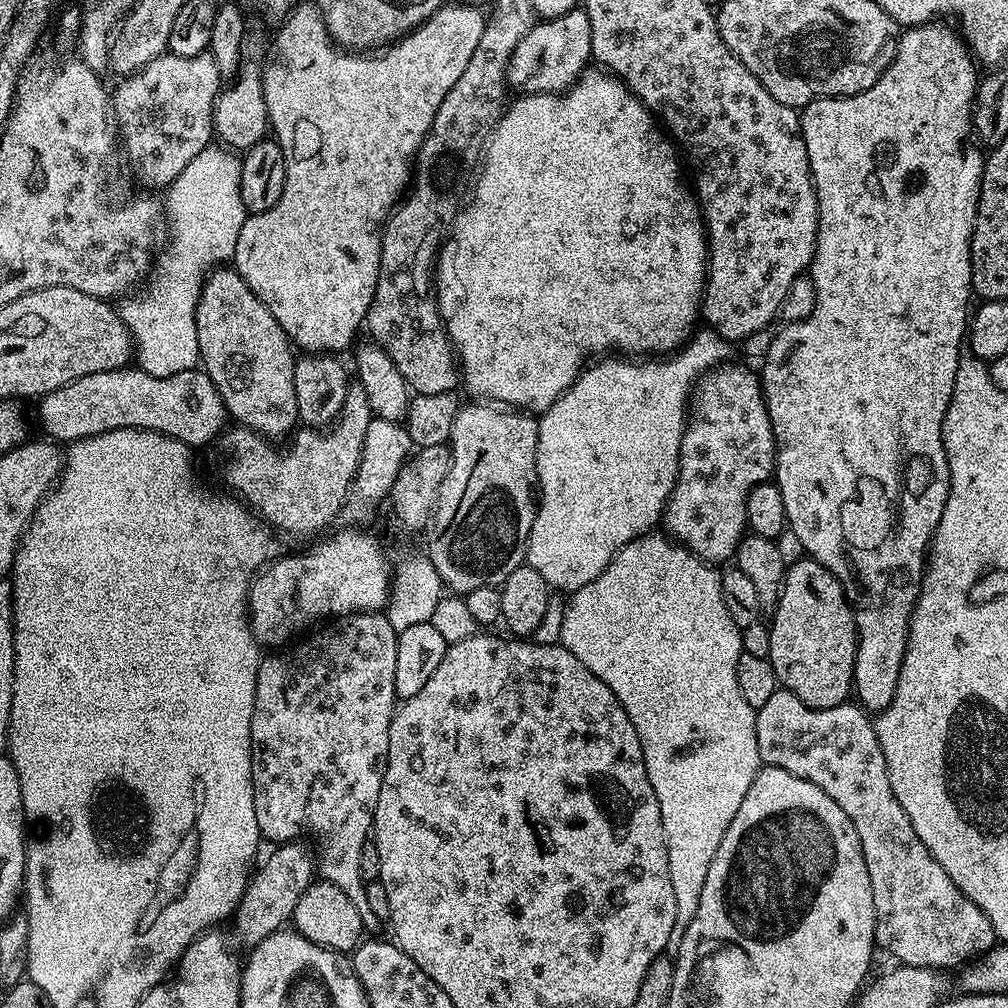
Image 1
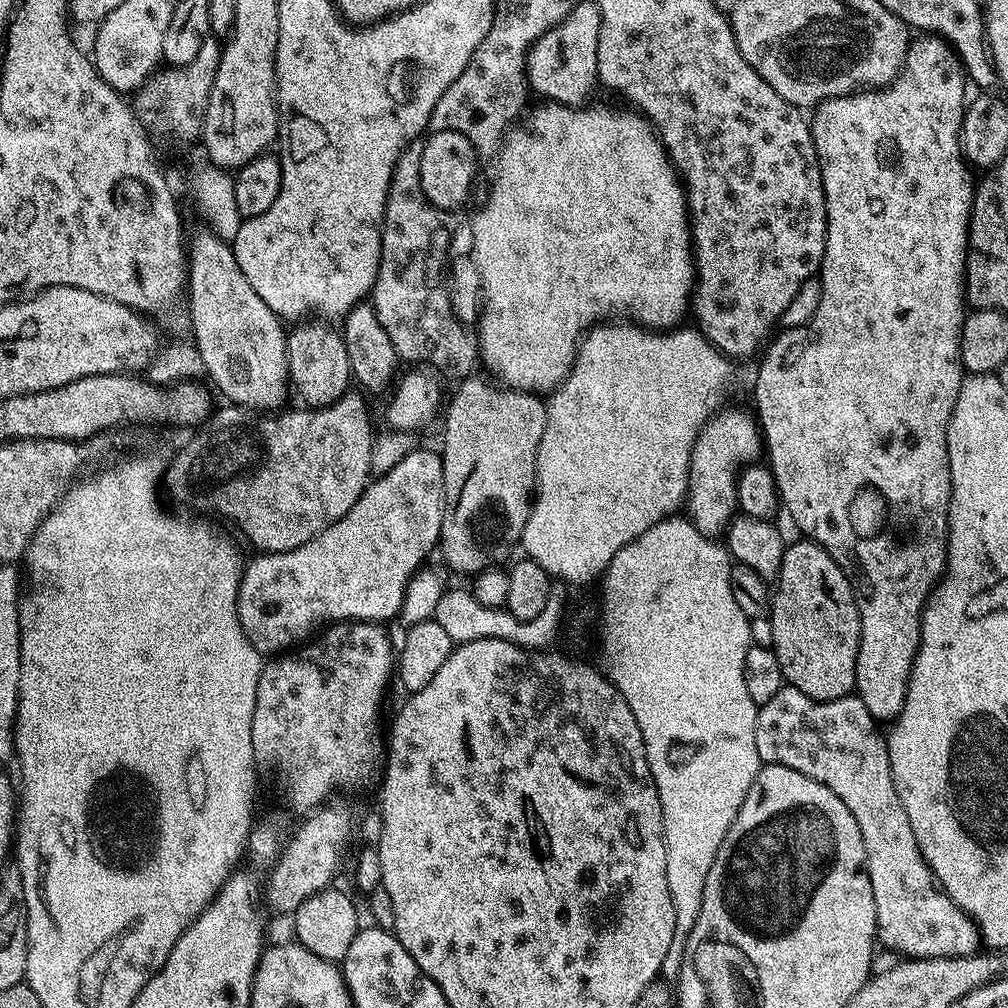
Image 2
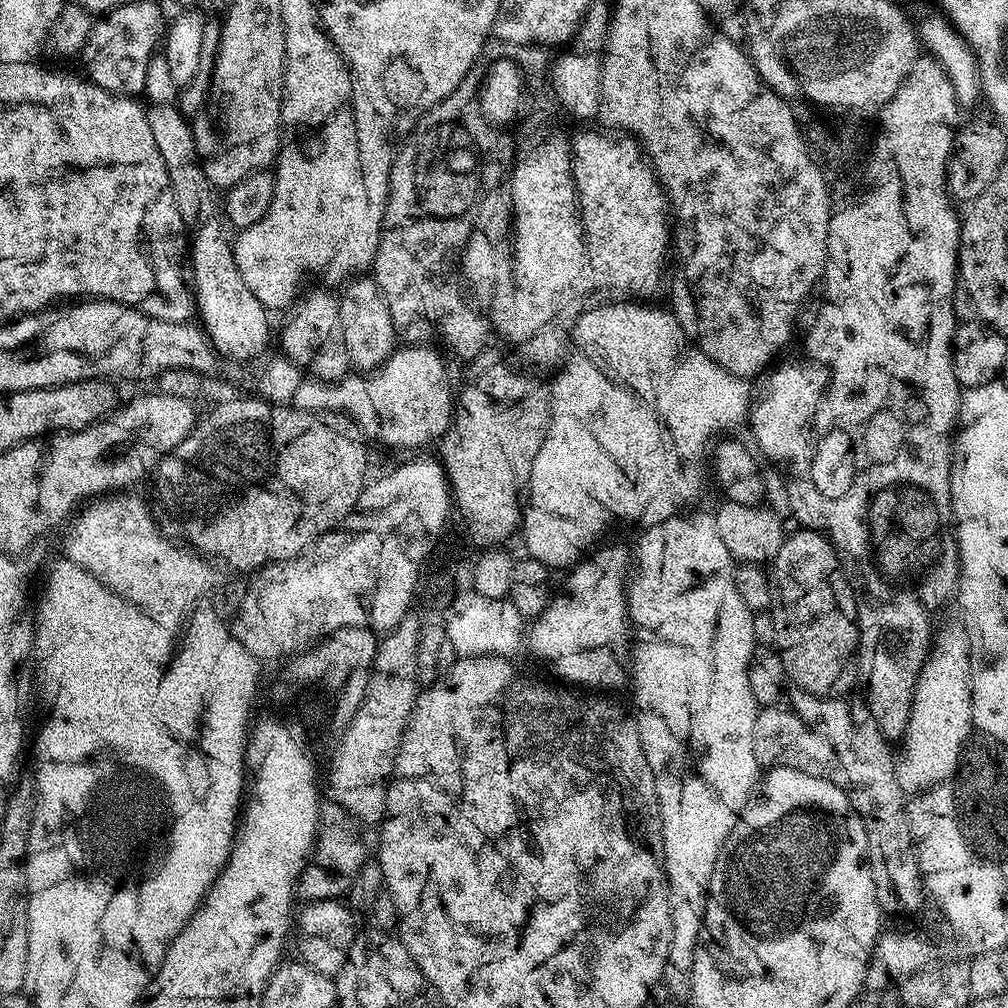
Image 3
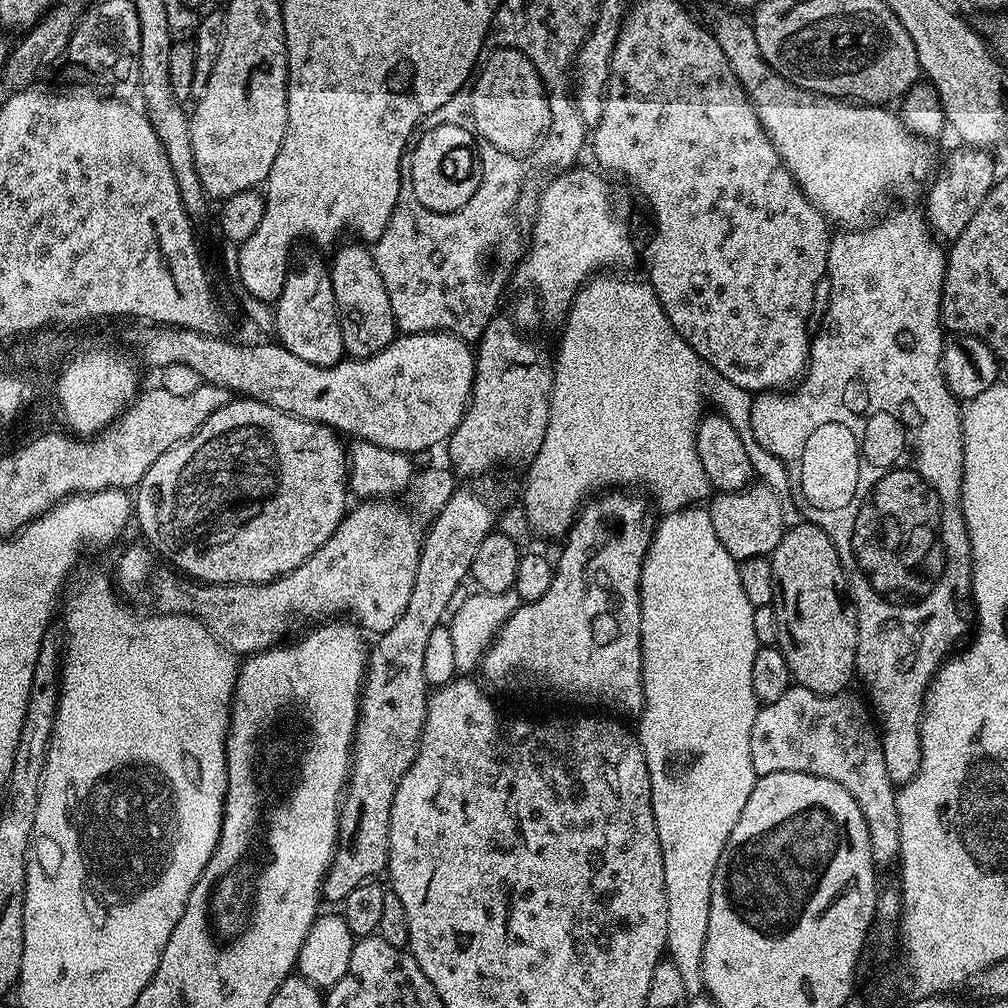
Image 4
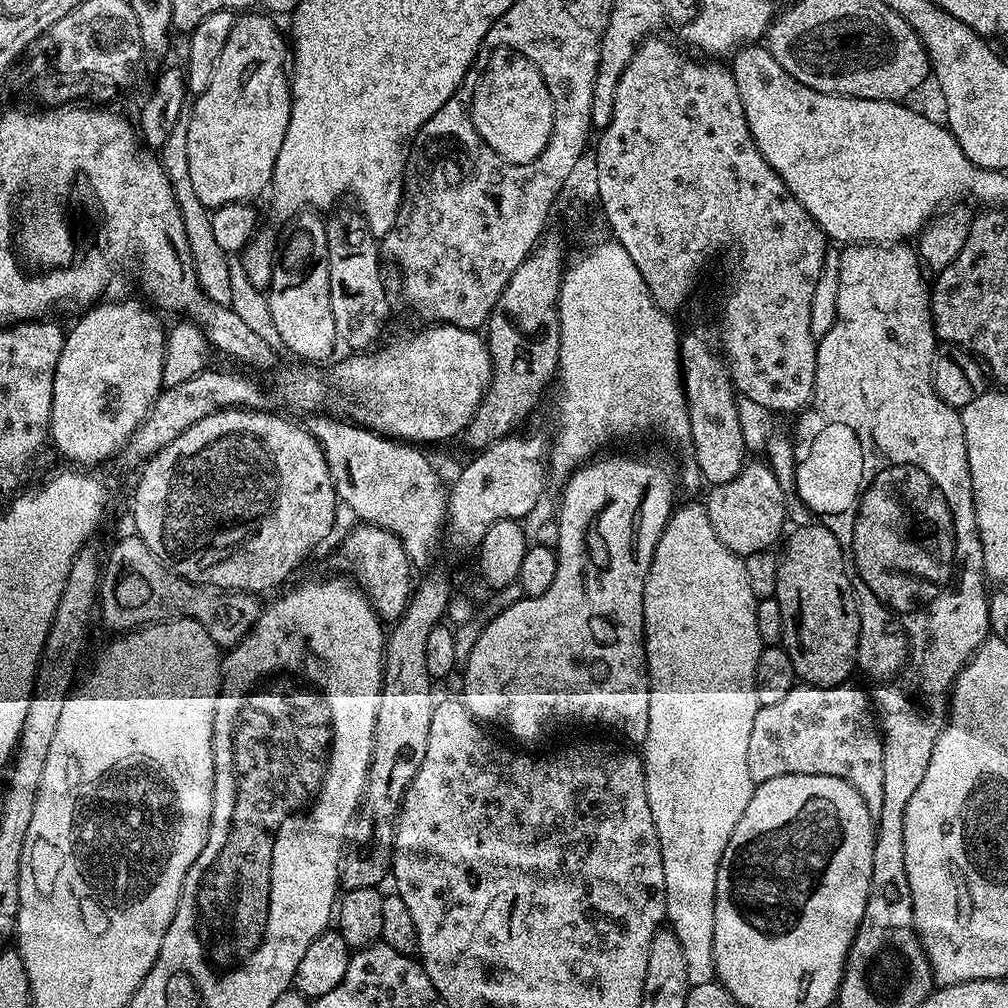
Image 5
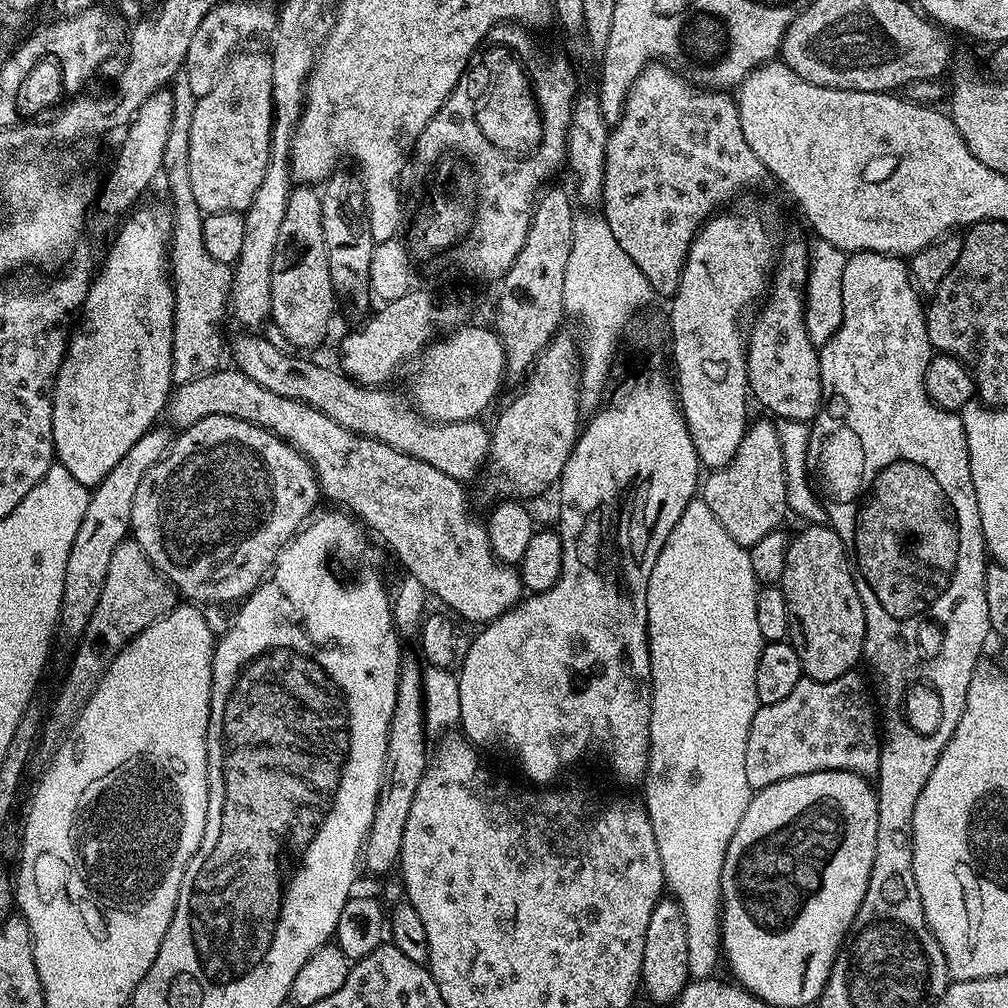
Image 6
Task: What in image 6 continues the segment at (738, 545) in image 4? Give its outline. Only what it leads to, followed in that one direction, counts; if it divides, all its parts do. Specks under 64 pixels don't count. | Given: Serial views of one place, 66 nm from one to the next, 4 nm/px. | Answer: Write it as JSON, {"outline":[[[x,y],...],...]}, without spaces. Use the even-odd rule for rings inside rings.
{"outline":[[[768,420],[749,423],[742,446],[738,446],[738,454],[734,454],[726,466],[709,471],[702,480],[703,500],[726,533],[746,549],[762,542],[766,534],[777,531],[784,516],[789,515],[782,446],[778,442],[775,423]]]}

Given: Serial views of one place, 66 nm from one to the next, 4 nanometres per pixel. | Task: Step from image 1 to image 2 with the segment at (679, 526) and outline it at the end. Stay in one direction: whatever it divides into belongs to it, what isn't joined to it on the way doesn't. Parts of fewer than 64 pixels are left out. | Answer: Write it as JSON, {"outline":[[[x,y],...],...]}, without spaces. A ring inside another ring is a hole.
{"outline":[[[722,410],[704,423],[690,454],[686,497],[687,515],[702,535],[716,538],[727,529],[738,508],[736,466],[751,465],[759,452],[761,455],[762,433],[755,415]]]}

